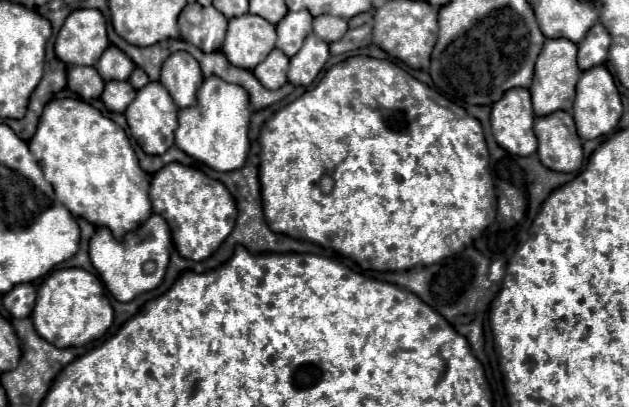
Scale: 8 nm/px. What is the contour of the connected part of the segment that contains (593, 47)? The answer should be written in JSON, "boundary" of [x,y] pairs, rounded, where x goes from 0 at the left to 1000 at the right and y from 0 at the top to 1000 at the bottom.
{"boundary":[[[955,54],[943,59],[943,69],[933,79],[927,103],[921,108],[921,133],[917,133],[921,167],[933,172],[949,157],[962,157],[968,108],[971,108],[971,88],[959,69],[959,59]]]}

